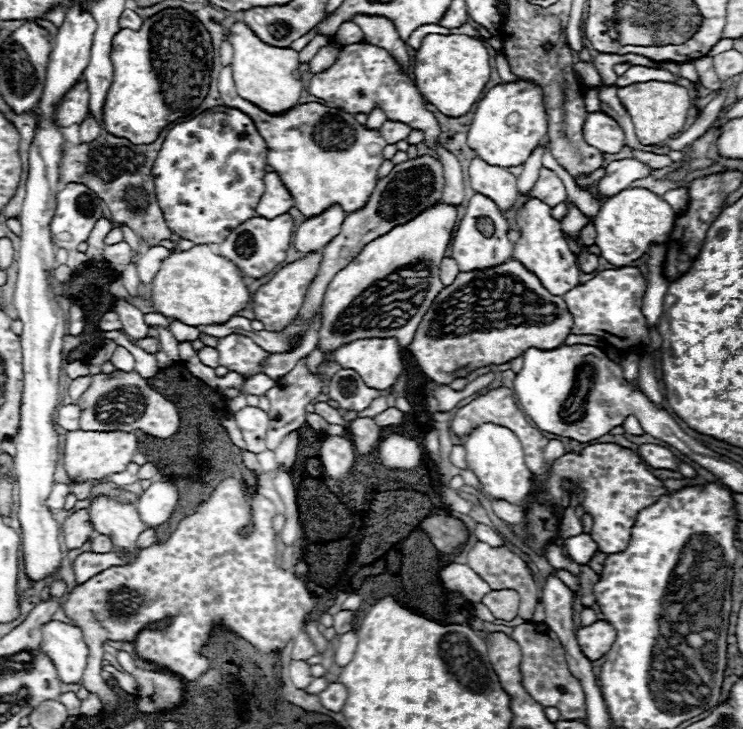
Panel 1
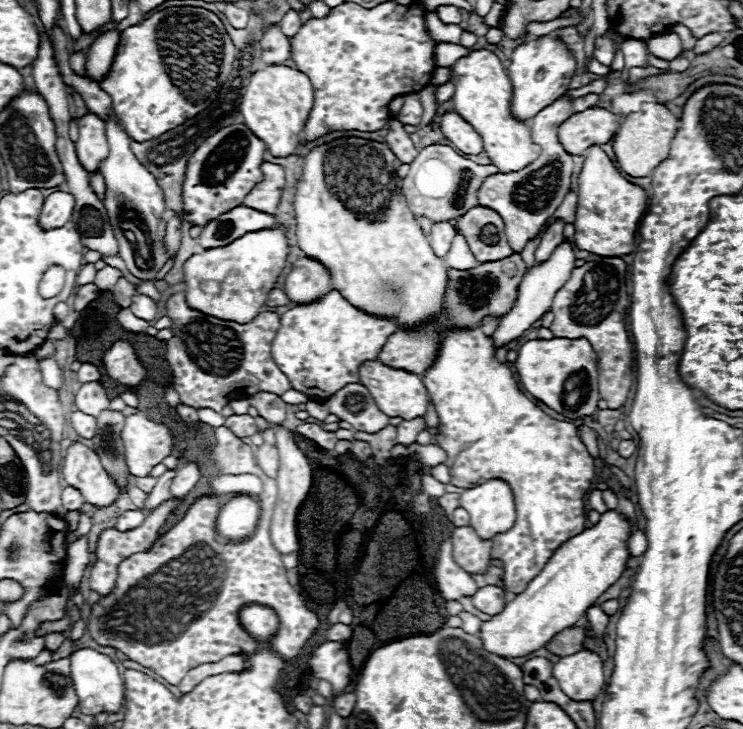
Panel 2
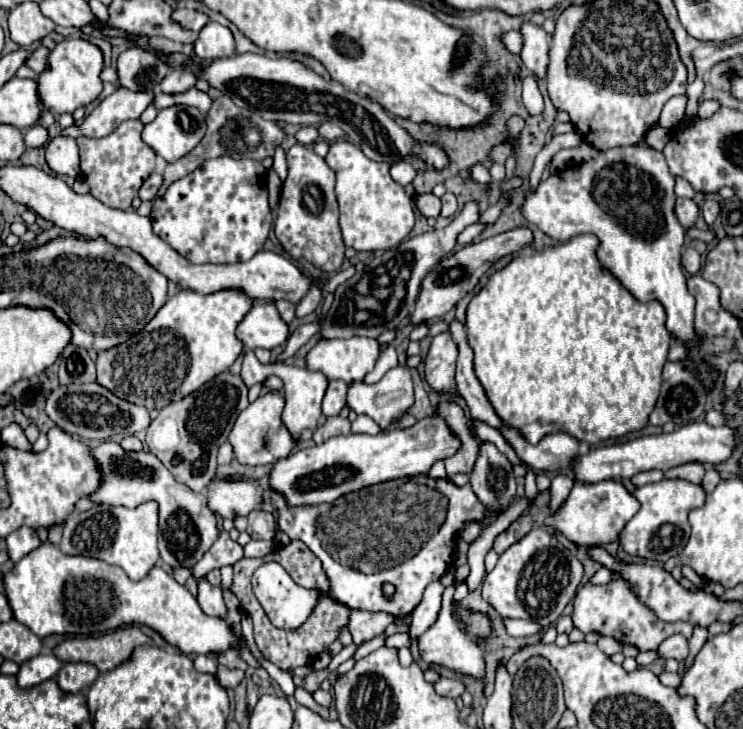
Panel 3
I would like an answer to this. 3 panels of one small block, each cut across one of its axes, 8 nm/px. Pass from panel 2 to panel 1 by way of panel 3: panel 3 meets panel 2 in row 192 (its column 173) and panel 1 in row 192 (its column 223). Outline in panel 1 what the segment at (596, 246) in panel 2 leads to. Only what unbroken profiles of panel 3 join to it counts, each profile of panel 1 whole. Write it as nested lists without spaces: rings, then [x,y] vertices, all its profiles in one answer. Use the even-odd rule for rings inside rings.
[[[624,188],[622,192],[618,192],[616,196],[612,196],[608,202],[602,202],[600,212],[596,216],[596,246],[600,248],[600,256],[604,260],[608,260],[614,266],[628,266],[632,260],[640,258],[646,254],[646,250],[650,248],[652,242],[666,242],[670,236],[670,228],[674,226],[674,210],[668,202],[664,202],[660,196],[656,196],[654,192],[646,190],[646,188]]]

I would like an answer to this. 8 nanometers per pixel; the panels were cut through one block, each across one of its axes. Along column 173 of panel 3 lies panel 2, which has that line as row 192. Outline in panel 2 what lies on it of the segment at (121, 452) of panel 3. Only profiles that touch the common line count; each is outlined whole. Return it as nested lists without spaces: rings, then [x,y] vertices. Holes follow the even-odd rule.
[[[564,94],[558,100],[554,100],[554,104],[546,106],[542,112],[538,112],[530,120],[532,140],[542,148],[542,154],[538,160],[534,160],[530,166],[522,168],[520,172],[486,176],[486,180],[482,182],[482,188],[478,188],[478,204],[494,208],[502,216],[506,224],[506,236],[514,252],[522,252],[526,242],[538,234],[546,218],[554,214],[554,210],[562,204],[564,196],[568,194],[574,162],[572,162],[572,156],[562,148],[558,140],[558,126],[574,114],[572,102],[574,98]]]

